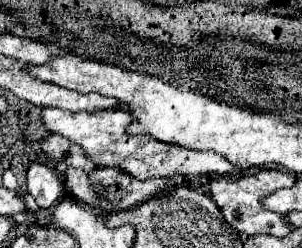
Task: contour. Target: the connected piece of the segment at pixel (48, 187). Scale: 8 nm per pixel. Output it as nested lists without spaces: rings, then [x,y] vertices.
[[[30,163],[28,167],[28,179],[26,179],[28,193],[34,195],[36,203],[42,209],[48,209],[54,205],[54,201],[62,195],[64,183],[54,175],[54,171],[42,163]]]

